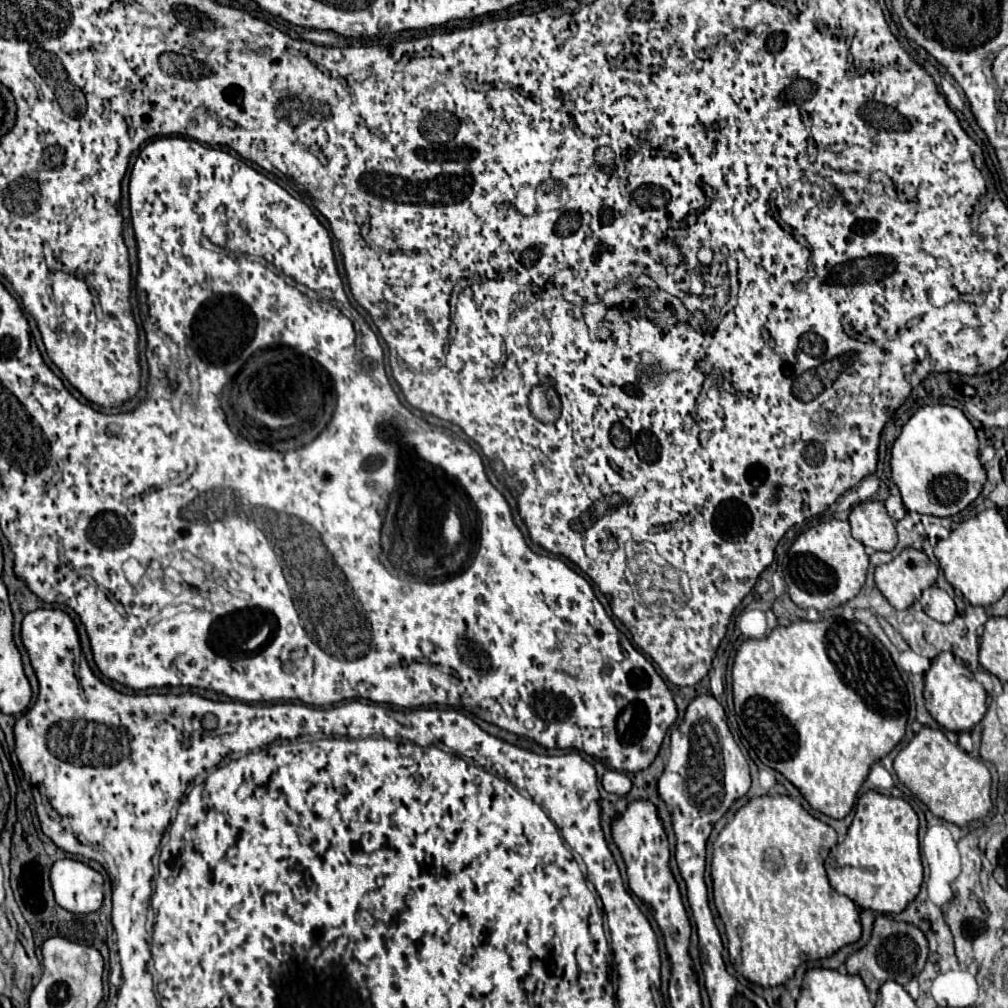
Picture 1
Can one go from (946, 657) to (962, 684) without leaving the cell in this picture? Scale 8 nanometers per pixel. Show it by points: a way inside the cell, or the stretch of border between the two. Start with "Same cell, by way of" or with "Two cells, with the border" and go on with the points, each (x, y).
Same cell, by way of (939, 664), (952, 681), (962, 683)

